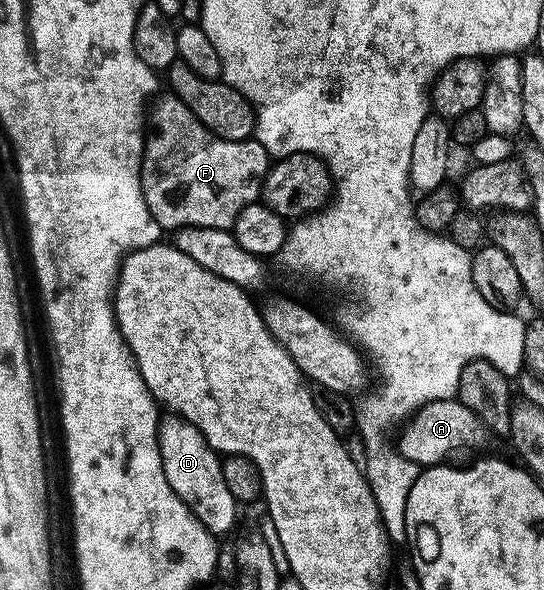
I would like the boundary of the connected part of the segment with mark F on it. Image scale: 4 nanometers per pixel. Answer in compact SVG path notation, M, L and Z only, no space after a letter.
M172 93L165 94L159 94L153 100L155 103L150 111L150 124L148 121L144 127L142 192L150 210L150 218L156 220L162 229L211 227L230 231L240 209L259 202L262 183L272 166L272 157L266 152L264 145L258 143L257 138L228 141L216 137L208 128L200 125L200 121L196 121L192 109L188 109L184 101L180 101Z

